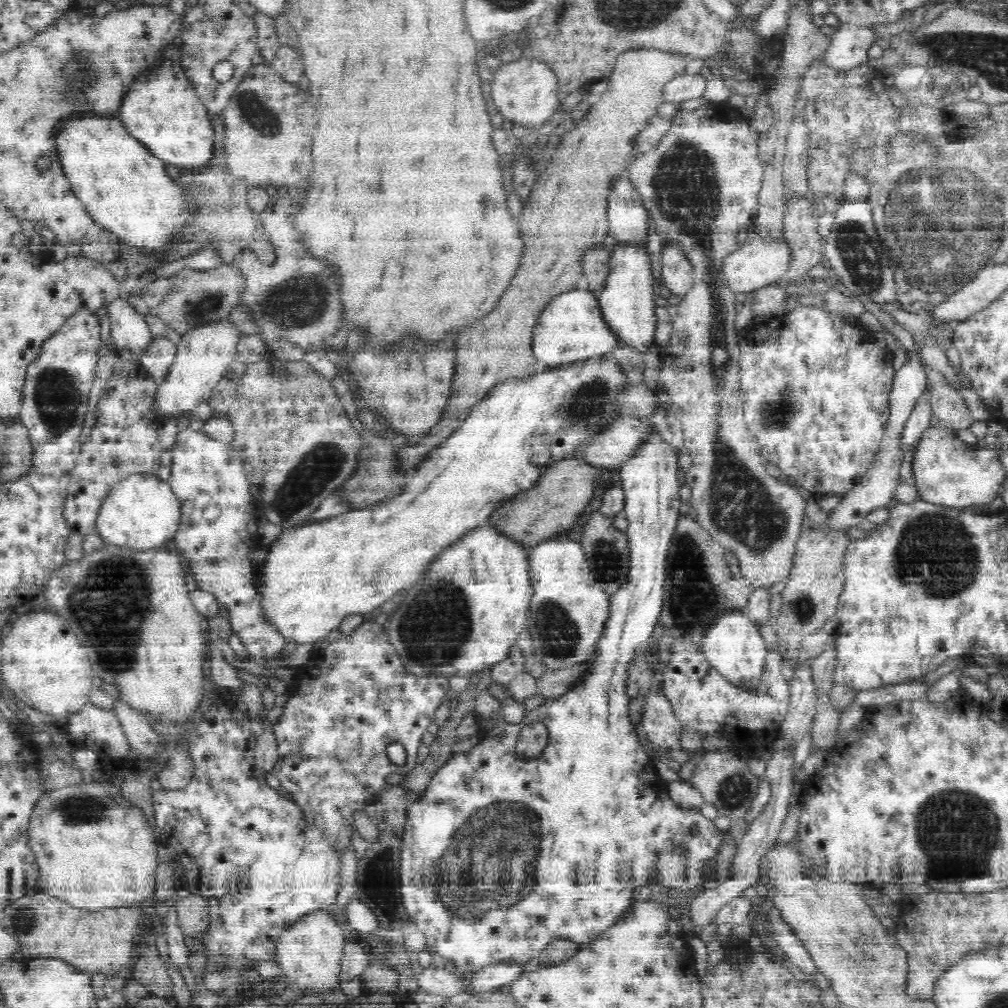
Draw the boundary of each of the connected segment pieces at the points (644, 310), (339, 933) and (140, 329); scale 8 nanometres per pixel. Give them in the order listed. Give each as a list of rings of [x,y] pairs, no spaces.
[[[615,248],[611,254],[610,276],[605,289],[598,296],[600,307],[606,322],[621,336],[623,344],[635,346],[638,350],[653,342],[656,315],[653,300],[653,276],[647,252],[638,248]]]
[[[328,909],[312,910],[292,922],[286,922],[282,932],[278,936],[274,936],[277,964],[287,975],[284,982],[297,983],[297,989],[315,991],[332,990],[335,983],[338,983],[340,960],[346,940],[344,930],[338,924],[338,920],[334,918],[334,915],[328,913]]]
[[[122,296],[107,306],[111,318],[113,344],[125,355],[139,357],[153,343],[155,337],[146,318],[137,314]]]

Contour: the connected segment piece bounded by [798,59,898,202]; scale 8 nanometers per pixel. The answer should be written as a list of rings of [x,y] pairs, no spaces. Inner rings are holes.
[[[819,59],[812,63],[806,71],[802,90],[798,97],[803,96],[806,100],[803,117],[804,123],[810,127],[810,146],[806,161],[809,194],[821,191],[842,202],[844,180],[849,176],[848,157],[853,153],[853,150],[856,147],[887,146],[890,139],[898,134],[895,124],[895,106],[890,104],[890,101],[885,97],[885,89],[882,90],[883,93],[875,94],[869,86],[868,80],[873,78],[873,74],[874,72],[867,70],[865,67],[861,67],[856,71],[843,72],[824,65]]]

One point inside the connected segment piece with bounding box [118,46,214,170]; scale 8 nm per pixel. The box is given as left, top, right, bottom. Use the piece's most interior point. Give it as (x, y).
(163, 110)

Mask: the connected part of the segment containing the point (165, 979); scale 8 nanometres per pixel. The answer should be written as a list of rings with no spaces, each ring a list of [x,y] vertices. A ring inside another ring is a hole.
[[[142,956],[132,961],[130,980],[140,983],[148,989],[149,996],[157,996],[164,1000],[176,1000],[174,998],[174,984],[168,974],[167,966],[162,956],[152,958],[152,956]]]

